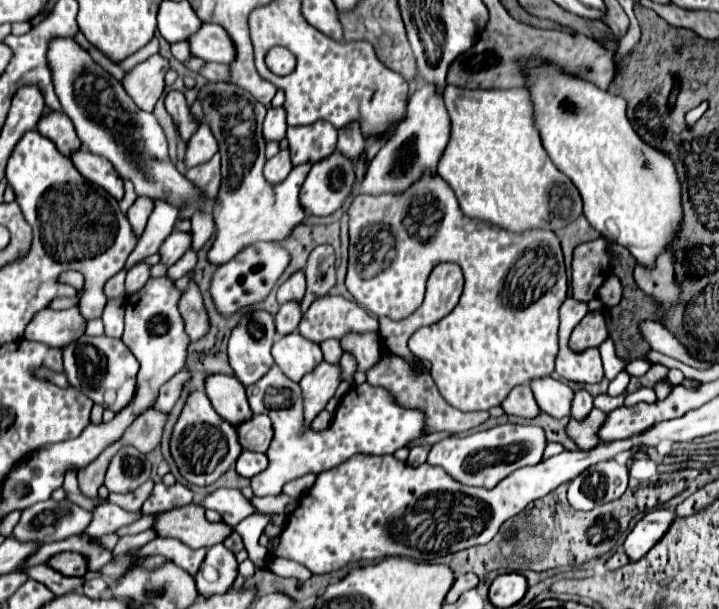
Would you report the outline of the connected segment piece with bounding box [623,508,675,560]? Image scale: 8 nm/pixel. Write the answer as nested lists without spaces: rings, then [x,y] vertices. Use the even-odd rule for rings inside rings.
[[[665,508],[643,516],[623,542],[623,550],[629,556],[629,560],[643,558],[655,546],[655,542],[667,532],[667,526],[673,522],[673,518],[675,516]]]

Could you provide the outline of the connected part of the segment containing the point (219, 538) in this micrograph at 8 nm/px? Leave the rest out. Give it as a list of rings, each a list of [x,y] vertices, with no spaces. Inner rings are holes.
[[[195,502],[157,516],[155,530],[161,538],[177,538],[195,550],[221,544],[233,534],[233,528],[225,522],[209,522]]]

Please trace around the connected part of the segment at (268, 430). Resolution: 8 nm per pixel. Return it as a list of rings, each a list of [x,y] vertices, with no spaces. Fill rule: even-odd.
[[[265,414],[253,416],[251,422],[243,422],[237,432],[243,448],[253,452],[265,452],[273,440],[273,424]]]

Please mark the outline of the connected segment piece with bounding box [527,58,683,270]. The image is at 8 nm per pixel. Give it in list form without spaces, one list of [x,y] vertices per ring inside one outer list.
[[[537,58],[529,64],[529,92],[535,102],[535,120],[543,138],[543,146],[553,164],[569,176],[583,198],[583,214],[603,238],[625,246],[639,266],[655,268],[657,254],[663,254],[677,234],[683,230],[681,182],[671,156],[649,146],[631,126],[627,118],[627,103],[621,96],[599,90],[591,82],[571,78],[557,66],[543,66]]]

